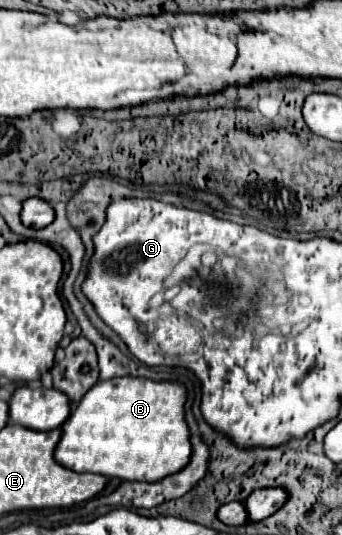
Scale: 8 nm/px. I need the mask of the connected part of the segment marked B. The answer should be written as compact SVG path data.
M123 376L115 380L101 380L63 424L63 438L57 446L55 458L61 466L75 472L97 472L121 480L157 482L169 474L183 470L191 460L191 432L185 422L187 390L177 380L149 380Z

